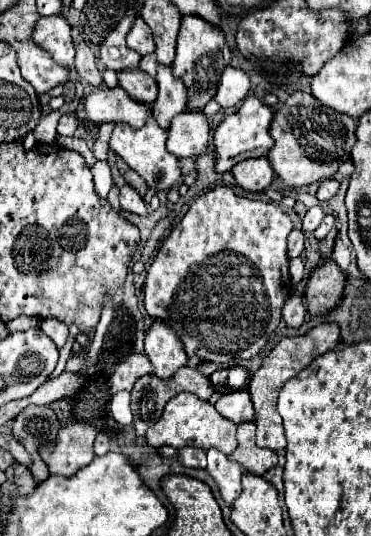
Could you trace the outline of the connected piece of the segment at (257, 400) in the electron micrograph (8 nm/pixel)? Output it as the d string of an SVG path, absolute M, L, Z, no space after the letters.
M322 323L314 329L310 329L306 335L300 337L284 337L280 339L272 351L264 357L260 369L252 375L250 385L248 385L248 393L252 399L252 405L256 409L256 417L254 423L258 427L256 431L256 443L260 447L272 449L272 451L284 451L286 447L286 437L284 437L284 427L282 427L282 417L276 411L276 401L278 401L278 393L284 385L284 381L292 379L296 373L300 373L300 369L306 369L310 365L312 359L316 359L318 355L324 355L326 351L334 349L340 341L340 327L336 323Z

